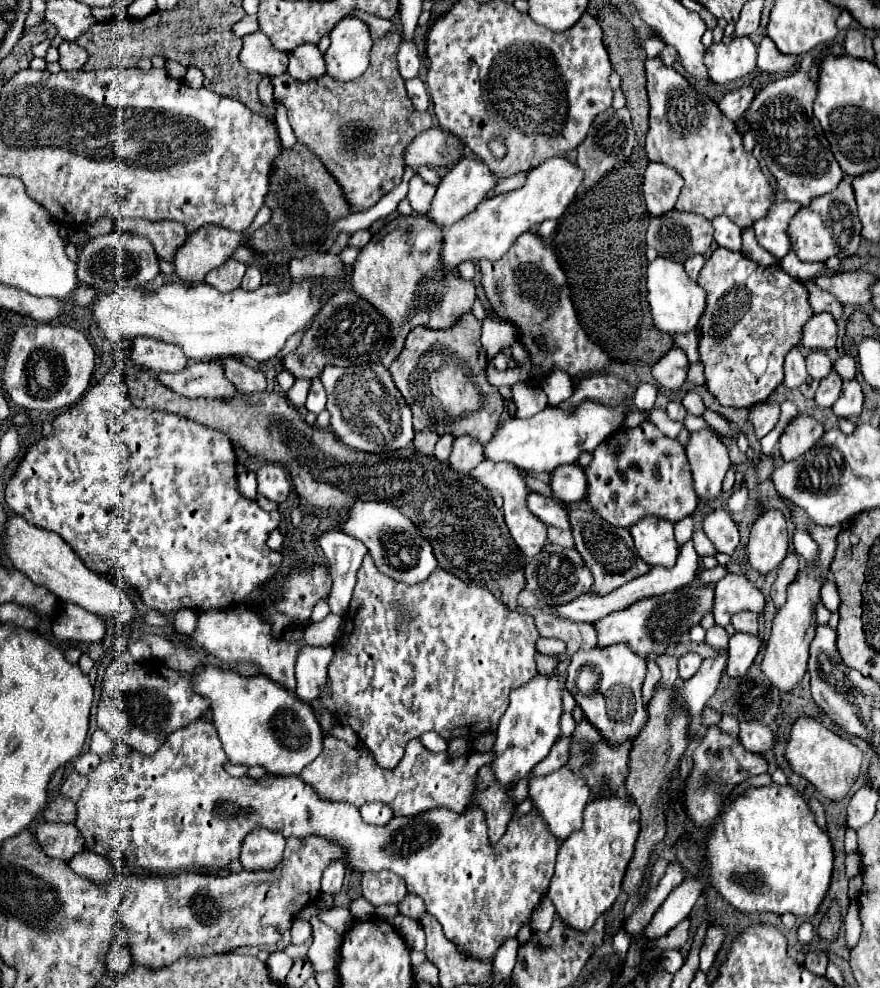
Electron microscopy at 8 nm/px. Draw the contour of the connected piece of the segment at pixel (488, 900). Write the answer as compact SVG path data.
M194 720L192 724L180 728L178 732L174 732L172 736L168 736L168 740L164 742L164 746L154 754L154 756L144 756L140 752L124 752L116 758L110 758L110 760L102 760L96 768L96 772L92 772L92 776L88 776L90 784L88 788L82 792L82 798L78 802L78 818L76 818L76 826L84 838L84 844L86 844L86 850L94 852L94 854L100 854L100 856L106 856L112 864L116 864L118 870L132 870L132 868L142 868L142 870L148 870L148 872L172 872L176 868L182 868L182 866L200 866L200 868L226 868L230 864L230 860L238 858L240 856L240 846L242 846L242 840L244 836L254 830L254 828L272 828L276 832L282 832L286 838L288 836L298 836L298 838L306 838L306 836L324 836L328 840L336 840L340 842L344 848L348 848L348 856L350 856L350 864L354 870L360 870L360 872L380 872L380 870L392 870L396 872L398 876L402 876L406 880L406 886L408 886L408 892L410 894L416 894L420 896L424 902L426 902L426 910L442 924L444 928L444 934L450 942L456 944L456 948L462 952L462 956L466 958L476 958L476 960L492 960L498 952L498 948L508 940L508 938L516 938L518 936L518 930L530 920L534 908L538 906L540 898L544 896L544 892L548 890L548 884L550 884L550 878L552 878L552 872L554 872L554 864L556 864L556 854L558 854L558 848L560 848L560 842L556 840L556 836L552 836L552 832L548 832L548 828L544 828L544 820L540 820L540 812L536 810L530 810L528 814L520 816L520 818L514 818L510 824L508 824L508 830L506 834L496 842L496 844L490 844L490 838L488 838L488 824L484 820L484 812L480 812L480 808L472 808L468 806L464 812L452 812L448 808L434 808L430 812L420 812L416 816L410 816L410 818L392 818L388 824L384 826L372 826L372 824L366 824L358 812L356 806L352 804L346 804L346 802L326 802L326 800L320 800L318 794L302 782L302 778L298 776L270 776L270 778L262 778L262 780L252 780L252 778L232 778L230 774L226 774L224 770L224 764L226 764L226 752L220 744L220 738L218 738L218 732L216 728L206 722L206 720Z

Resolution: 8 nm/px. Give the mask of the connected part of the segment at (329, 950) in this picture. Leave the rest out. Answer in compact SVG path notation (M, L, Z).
M312 918L310 924L314 928L314 940L308 950L308 956L316 966L316 972L335 969L338 964L342 936L330 926L322 924L318 918Z

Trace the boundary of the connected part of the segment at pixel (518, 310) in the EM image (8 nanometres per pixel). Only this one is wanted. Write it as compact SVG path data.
M534 232L520 234L500 260L480 260L480 272L484 290L496 312L518 328L520 340L532 358L532 372L536 376L532 382L540 382L554 368L574 378L598 372L608 364L608 354L588 340L578 324L566 276L560 270L556 254Z

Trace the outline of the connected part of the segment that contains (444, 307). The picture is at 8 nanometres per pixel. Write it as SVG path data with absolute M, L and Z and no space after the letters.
M400 216L380 228L354 262L352 290L368 300L390 324L392 346L382 358L384 366L390 366L400 356L412 328L452 328L476 300L474 284L462 280L454 268L446 272L440 264L440 240L442 226L426 220L426 216Z

